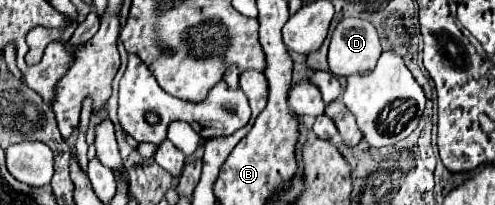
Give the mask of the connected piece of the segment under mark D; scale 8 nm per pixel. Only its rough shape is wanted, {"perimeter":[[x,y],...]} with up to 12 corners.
{"perimeter":[[342,19],[330,39],[334,75],[368,73],[382,53],[376,27]]}

